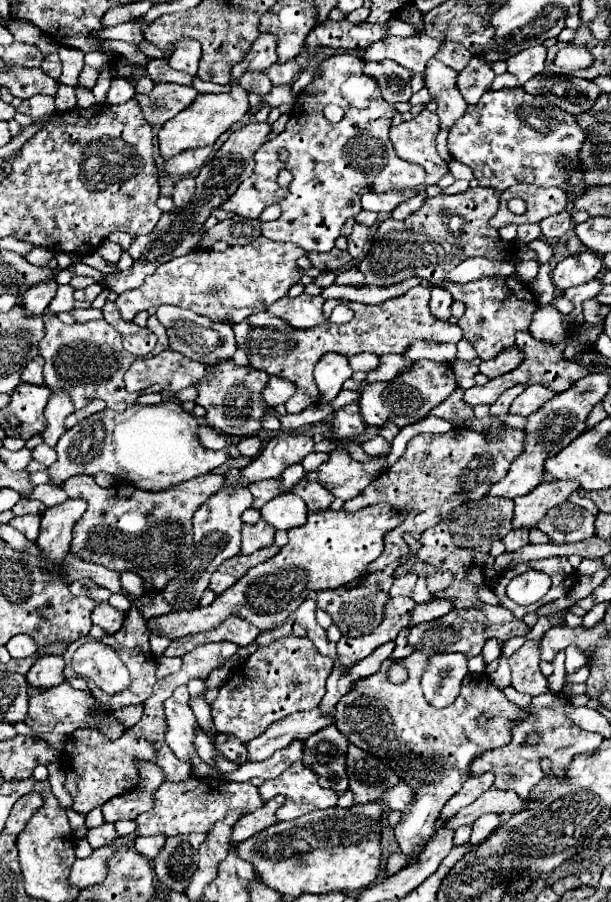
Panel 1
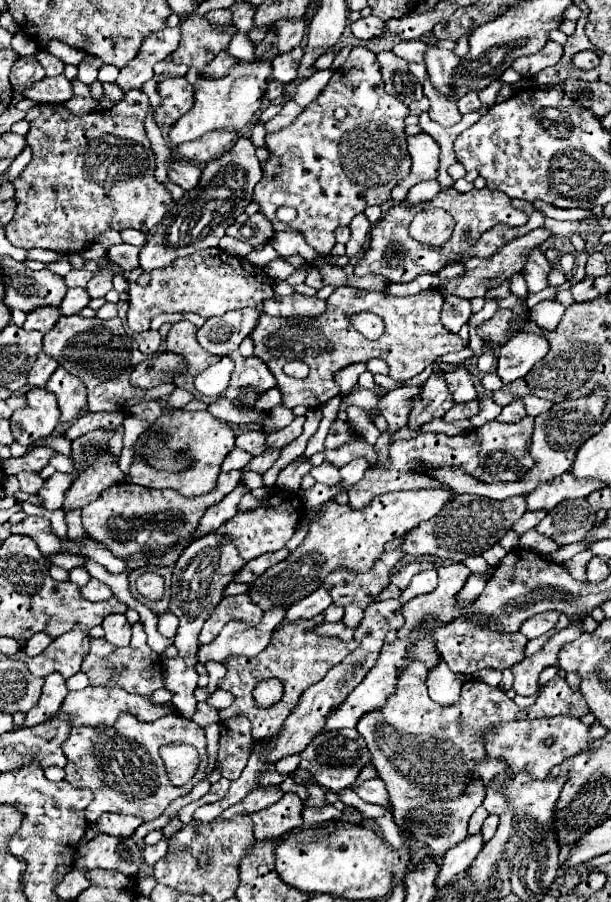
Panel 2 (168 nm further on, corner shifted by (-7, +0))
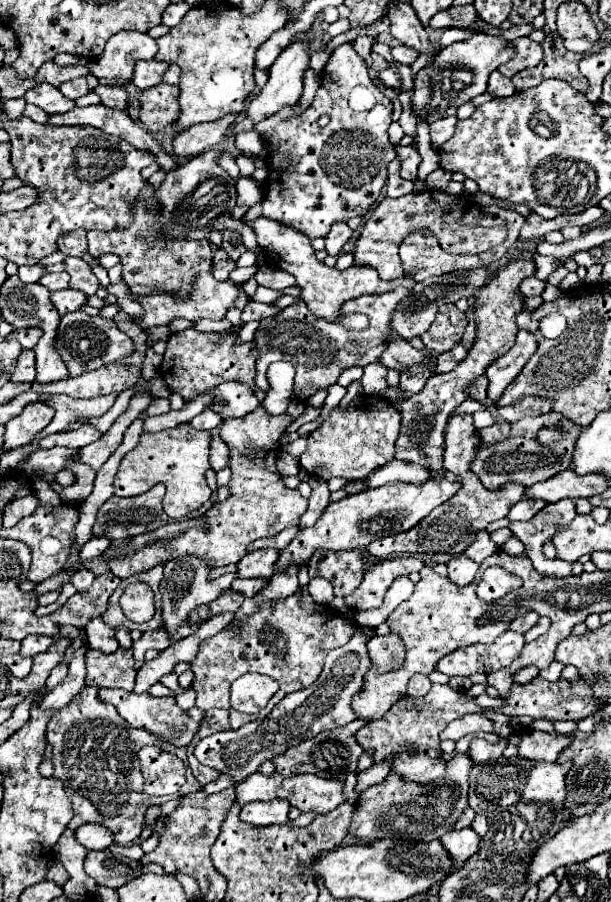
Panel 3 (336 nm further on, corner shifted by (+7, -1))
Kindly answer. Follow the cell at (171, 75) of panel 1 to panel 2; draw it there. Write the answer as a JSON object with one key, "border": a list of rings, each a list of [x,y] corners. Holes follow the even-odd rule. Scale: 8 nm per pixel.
{"border":[[[163,60],[159,64],[155,64],[155,80],[167,80],[167,78],[175,78],[175,76],[185,76],[187,74],[187,66],[185,64],[173,64],[171,60]]]}

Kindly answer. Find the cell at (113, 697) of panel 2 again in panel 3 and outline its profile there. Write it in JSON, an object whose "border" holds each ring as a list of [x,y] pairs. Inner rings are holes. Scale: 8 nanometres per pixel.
{"border":[[[99,689],[97,693],[101,697],[101,701],[111,703],[117,707],[119,715],[133,727],[141,727],[151,731],[155,737],[159,737],[161,741],[169,741],[175,747],[183,747],[189,745],[193,735],[199,729],[199,723],[195,723],[185,711],[181,711],[175,703],[175,697],[151,697],[149,693],[129,693],[123,689]]]}

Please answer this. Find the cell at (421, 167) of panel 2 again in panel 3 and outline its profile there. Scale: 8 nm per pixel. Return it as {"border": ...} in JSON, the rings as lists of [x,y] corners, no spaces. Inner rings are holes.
{"border":[[[395,157],[391,163],[389,163],[389,179],[387,179],[387,185],[385,185],[385,191],[389,197],[401,197],[401,195],[407,195],[409,191],[413,191],[413,181],[405,181],[401,175],[399,175],[399,169],[401,169],[401,159]]]}

